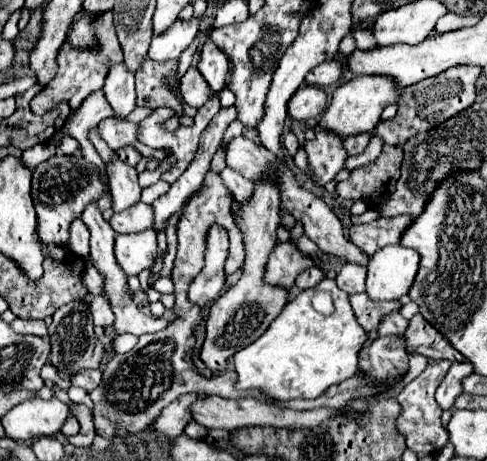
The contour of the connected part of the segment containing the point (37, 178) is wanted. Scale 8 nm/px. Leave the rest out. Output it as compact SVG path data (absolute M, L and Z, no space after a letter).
M56 153L48 161L40 163L32 175L32 201L38 217L38 235L42 243L68 245L68 229L74 219L86 209L88 203L98 201L106 187L98 179L98 169L84 161L82 155Z

